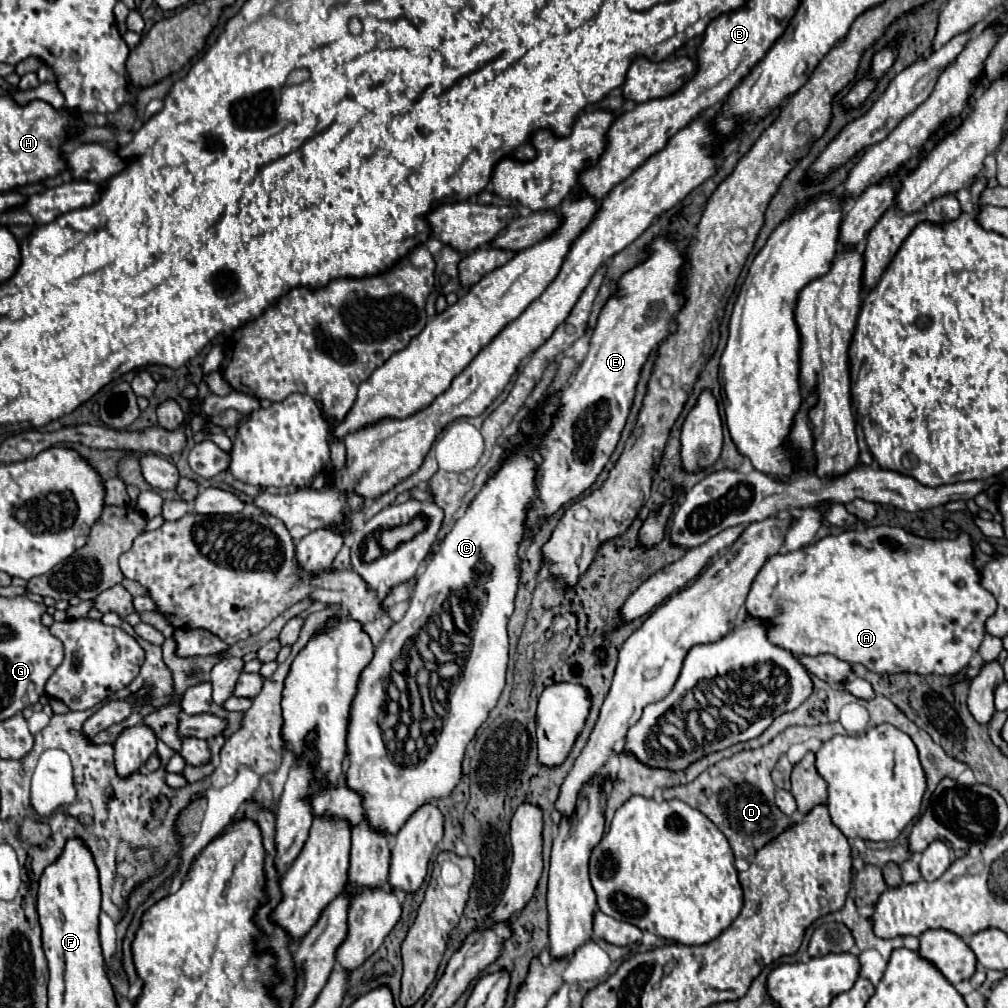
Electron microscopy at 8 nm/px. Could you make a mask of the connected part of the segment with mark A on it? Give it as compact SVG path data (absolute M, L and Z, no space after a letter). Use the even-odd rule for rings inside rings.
M874 526L866 530L848 530L838 536L824 536L822 540L808 544L796 552L770 556L750 586L750 592L744 602L746 614L750 618L764 620L768 624L768 630L766 630L768 640L774 646L786 648L796 656L832 654L850 664L862 664L872 672L916 672L916 674L954 676L968 668L970 658L978 652L978 646L986 634L984 622L996 612L994 596L980 586L980 572L972 564L974 562L972 550L974 548L968 534L960 534L956 540L928 540L928 538L918 538L914 534L904 532L902 528L892 528L892 526Z

